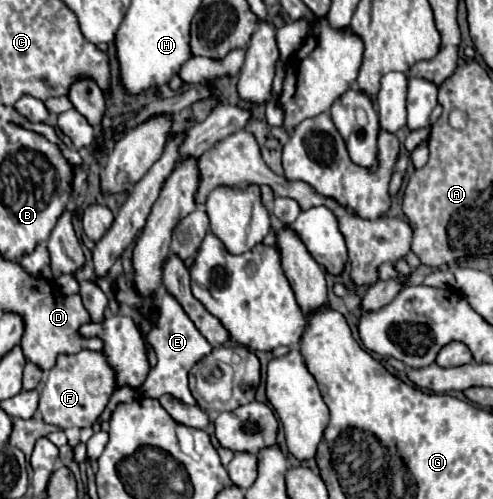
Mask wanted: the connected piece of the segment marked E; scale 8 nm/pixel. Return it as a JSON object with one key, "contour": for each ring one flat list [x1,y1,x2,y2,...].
{"contour":[[162,289,162,315,160,315,160,329,152,329,146,335,148,343,152,343,156,355,158,355,158,363,154,369,150,369,148,379,144,381,144,395,146,397,160,397,164,393,174,395,178,399,182,399,188,405,196,405,196,399,190,393,188,387,188,373,194,367,194,363,198,363,202,357,206,357,212,351,212,345,206,341,206,337,194,327,194,323,190,321,190,317,184,313,184,309,180,307,180,303,174,299,174,295,170,295,166,289]]}

